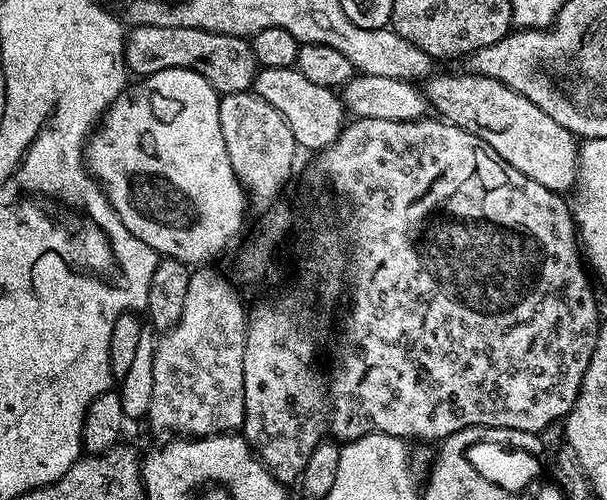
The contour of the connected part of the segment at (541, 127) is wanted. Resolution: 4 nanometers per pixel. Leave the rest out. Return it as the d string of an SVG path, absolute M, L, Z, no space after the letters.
M468 72L434 73L424 83L423 93L444 121L479 136L479 140L487 143L511 168L523 172L523 176L535 180L535 184L558 192L574 189L578 139L567 128L555 124L543 108L531 104L527 96L507 88L499 80Z

